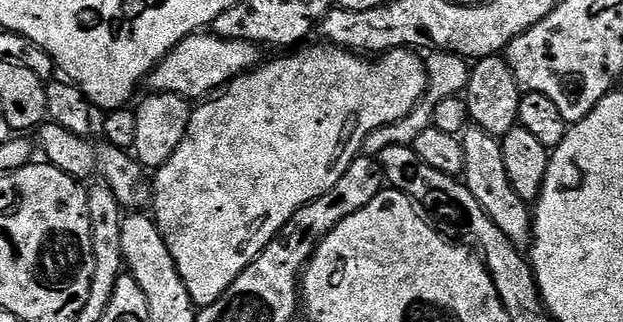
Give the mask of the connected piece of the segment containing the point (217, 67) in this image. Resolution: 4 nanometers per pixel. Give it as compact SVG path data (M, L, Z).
M212 33L189 35L147 77L150 92L162 95L171 93L190 101L201 101L229 86L233 80L253 70L262 62L262 48L256 43L220 39Z

